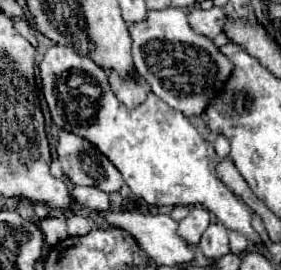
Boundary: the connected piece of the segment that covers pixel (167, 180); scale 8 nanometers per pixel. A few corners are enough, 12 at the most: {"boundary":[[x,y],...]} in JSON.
{"boundary":[[69,47],[39,69],[55,125],[107,155],[137,197],[199,203],[263,245],[205,141],[155,93],[127,109]]}

